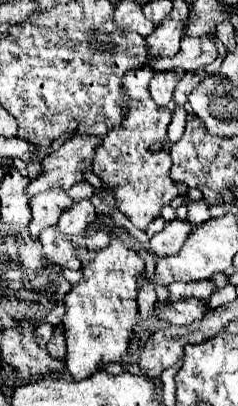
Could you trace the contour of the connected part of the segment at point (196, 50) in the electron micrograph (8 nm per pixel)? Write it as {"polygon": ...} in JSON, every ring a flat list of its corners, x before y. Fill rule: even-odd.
{"polygon":[[213,33,205,37,183,37,181,49,173,57,163,57,151,63,155,71,167,71,167,69,185,69,195,71,201,67,211,65,217,59,217,47,213,41]]}

